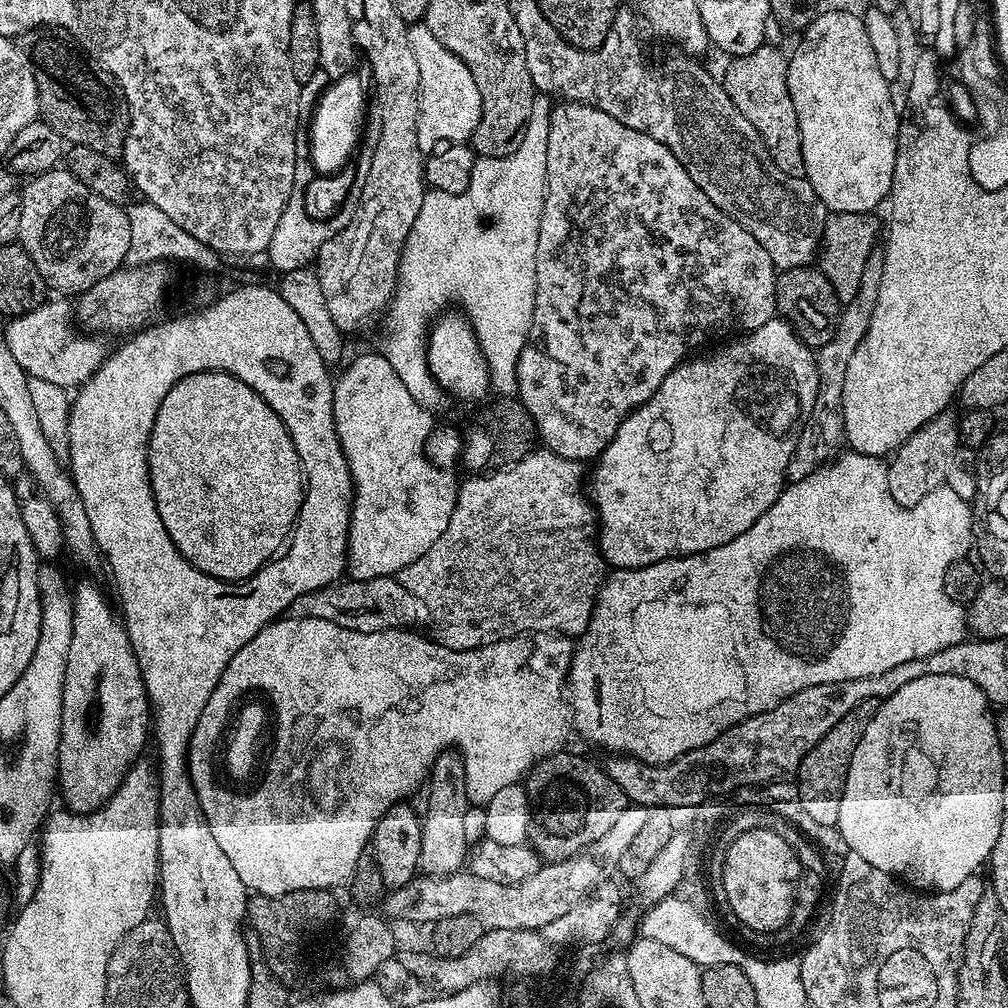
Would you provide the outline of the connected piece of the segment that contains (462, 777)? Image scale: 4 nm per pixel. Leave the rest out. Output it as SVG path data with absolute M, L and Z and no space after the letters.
M445 750L432 763L426 781L428 809L422 812L422 854L420 872L425 876L448 876L465 867L470 851L466 840L464 820L470 805L468 799L468 770L464 759L455 750Z

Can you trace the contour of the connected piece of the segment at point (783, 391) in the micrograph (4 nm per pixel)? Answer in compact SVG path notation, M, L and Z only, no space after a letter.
M774 318L758 330L741 335L739 338L729 339L721 343L713 352L705 356L693 355L691 358L679 364L674 371L666 374L662 386L654 390L645 404L635 408L618 426L614 438L606 446L606 450L595 461L596 469L592 472L592 492L590 499L596 510L598 521L598 543L600 555L603 556L605 565L617 568L645 568L654 562L673 560L679 556L693 556L706 550L714 550L750 530L770 506L780 496L780 491L786 486L788 463L796 449L796 443L800 437L800 431L808 423L808 415L812 413L814 398L818 394L818 370L813 349L802 343L798 334L782 319Z

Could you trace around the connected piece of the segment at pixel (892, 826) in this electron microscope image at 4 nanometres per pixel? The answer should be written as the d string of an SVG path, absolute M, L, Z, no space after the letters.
M934 674L914 678L914 682L906 682L898 694L889 696L877 707L874 718L870 718L870 726L866 726L866 734L862 734L862 742L858 742L858 750L854 750L854 758L850 758L850 770L846 774L846 790L842 790L842 806L838 810L836 827L840 829L842 838L848 844L848 851L858 854L858 858L866 858L870 866L878 866L887 876L894 876L911 885L913 889L924 892L945 892L954 890L954 886L962 886L966 878L977 875L980 867L987 865L992 858L994 842L998 842L998 834L1002 830L1002 806L1006 803L1004 796L1004 764L1006 757L1002 754L1000 739L996 733L997 717L992 716L993 709L986 693L974 686L970 678L958 678L954 674Z

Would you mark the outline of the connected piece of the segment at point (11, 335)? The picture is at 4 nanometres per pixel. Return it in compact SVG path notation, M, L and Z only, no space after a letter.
M64 298L52 299L24 316L9 319L8 329L3 329L2 335L10 346L10 354L14 354L18 366L22 366L29 377L43 378L45 382L54 382L54 386L76 390L103 366L106 359L104 344L100 341L103 339L92 334L76 336L73 305L68 305Z

